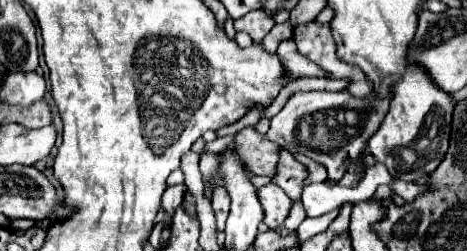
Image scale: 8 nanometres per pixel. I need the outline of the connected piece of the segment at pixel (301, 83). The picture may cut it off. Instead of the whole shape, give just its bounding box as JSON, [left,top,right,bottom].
[264,78,349,120]

